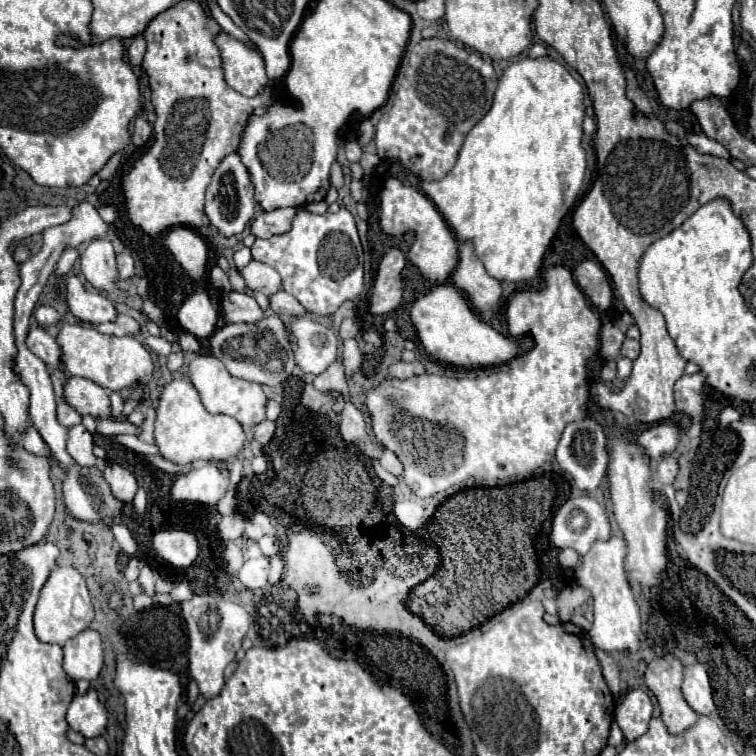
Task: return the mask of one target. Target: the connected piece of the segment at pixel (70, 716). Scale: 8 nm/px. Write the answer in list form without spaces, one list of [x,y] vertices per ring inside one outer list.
[[[88,690],[86,694],[74,696],[66,714],[66,722],[72,730],[82,734],[84,738],[96,738],[106,730],[108,712],[98,702],[96,692]]]

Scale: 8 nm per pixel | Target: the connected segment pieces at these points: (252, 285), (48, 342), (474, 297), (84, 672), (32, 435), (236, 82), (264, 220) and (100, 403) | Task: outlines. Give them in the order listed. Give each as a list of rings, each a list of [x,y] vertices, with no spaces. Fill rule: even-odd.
[[[252,260],[246,268],[242,268],[240,274],[244,276],[246,286],[250,290],[260,290],[266,296],[272,296],[272,294],[276,294],[276,292],[282,290],[282,278],[280,278],[280,274],[272,266],[264,264],[264,262]]]
[[[32,328],[32,330],[28,332],[26,346],[28,346],[30,352],[36,354],[42,362],[46,362],[46,366],[50,366],[50,368],[60,368],[62,350],[60,350],[56,338],[52,338],[46,330],[42,330],[42,328]]]
[[[460,240],[458,254],[460,254],[458,266],[450,276],[452,284],[458,290],[464,290],[464,294],[468,294],[474,310],[478,312],[490,310],[492,306],[498,304],[502,296],[502,284],[486,272],[484,264],[474,254],[472,242]]]
[[[84,630],[64,646],[64,670],[72,680],[96,680],[104,664],[102,640],[96,630]]]
[[[32,424],[26,426],[24,434],[20,436],[20,442],[22,442],[22,446],[24,446],[28,452],[40,454],[40,456],[48,456],[48,446],[42,442],[38,430],[36,430]]]
[[[222,32],[216,38],[222,60],[224,60],[224,76],[226,82],[240,94],[252,98],[266,86],[266,70],[262,56],[252,50],[250,46],[230,38],[226,32]]]
[[[278,208],[272,212],[262,212],[250,224],[250,230],[256,238],[272,238],[274,234],[286,234],[292,226],[298,208]]]
[[[70,376],[64,384],[64,400],[80,414],[110,418],[108,390],[94,384],[92,380]]]

